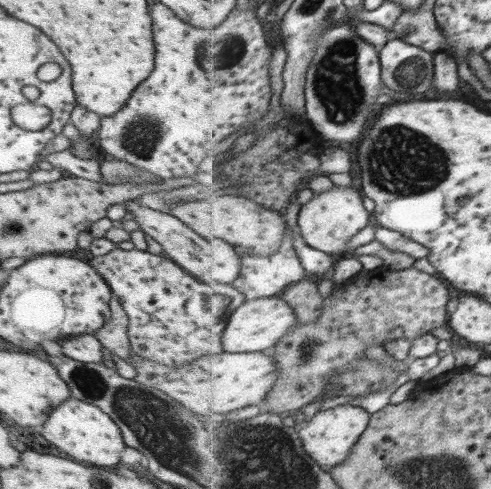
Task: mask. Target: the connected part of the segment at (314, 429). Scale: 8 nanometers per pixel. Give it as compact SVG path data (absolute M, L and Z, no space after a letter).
M350 402L344 405L317 411L309 422L299 430L306 452L325 468L332 468L341 464L347 457L362 434L370 427L372 414L365 408L353 406Z

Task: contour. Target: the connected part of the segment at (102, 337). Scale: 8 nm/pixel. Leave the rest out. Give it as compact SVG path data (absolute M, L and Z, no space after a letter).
M115 297L109 299L108 307L110 310L109 320L94 330L93 335L102 347L109 350L110 354L119 356L121 360L132 366L132 362L128 358L130 344L126 335L127 315Z

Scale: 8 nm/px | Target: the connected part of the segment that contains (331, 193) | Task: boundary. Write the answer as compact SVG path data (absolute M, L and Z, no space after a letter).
M335 184L322 193L313 194L312 199L300 207L298 216L301 234L306 243L337 258L350 255L349 250L345 251L347 250L347 242L359 230L369 226L369 222L371 222L371 214L365 210L361 194L354 187Z

